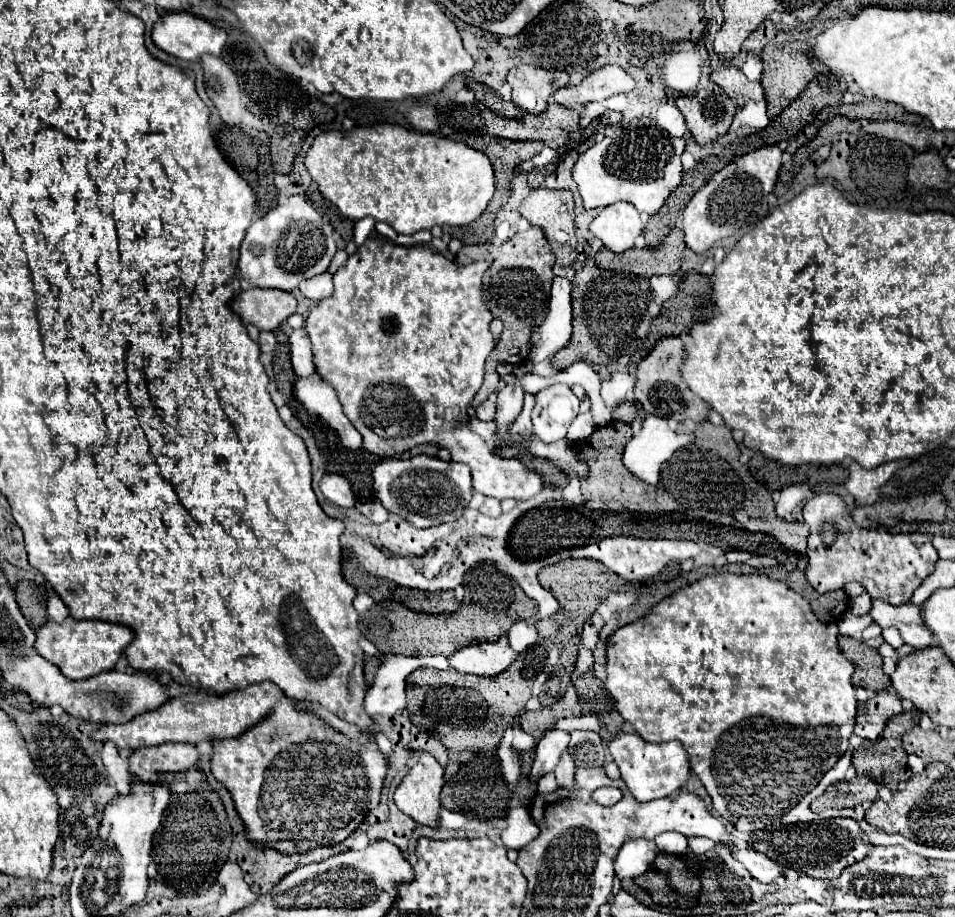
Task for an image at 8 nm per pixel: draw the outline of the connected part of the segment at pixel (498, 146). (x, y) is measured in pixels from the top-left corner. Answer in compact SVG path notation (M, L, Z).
M491 135L473 137L469 145L483 151L491 159L493 169L495 169L495 179L497 179L495 185L499 193L495 193L487 211L507 203L507 197L511 195L511 177L513 177L515 167L521 161L527 161L535 157L537 153L541 153L541 149L545 147L539 141L503 141L501 137L491 137Z

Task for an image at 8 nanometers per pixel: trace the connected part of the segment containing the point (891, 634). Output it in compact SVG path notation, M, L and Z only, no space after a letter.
M889 627L882 630L882 636L894 649L904 645L899 631L895 627Z

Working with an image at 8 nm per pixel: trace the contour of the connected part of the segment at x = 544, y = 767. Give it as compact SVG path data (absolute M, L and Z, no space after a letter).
M555 729L545 731L543 739L537 745L533 767L527 775L529 781L537 783L543 775L553 773L561 755L567 751L567 745L569 745L569 733L567 731L555 731Z

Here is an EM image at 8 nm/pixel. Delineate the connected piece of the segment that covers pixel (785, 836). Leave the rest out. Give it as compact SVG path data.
M823 819L813 823L797 823L797 825L771 825L769 829L761 829L751 833L751 849L767 855L769 859L787 865L791 869L799 869L801 873L815 879L833 879L839 873L863 857L867 857L871 845L867 835L859 829L859 823L853 819Z

